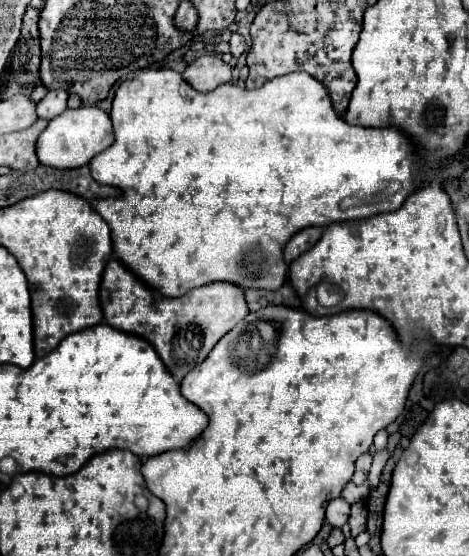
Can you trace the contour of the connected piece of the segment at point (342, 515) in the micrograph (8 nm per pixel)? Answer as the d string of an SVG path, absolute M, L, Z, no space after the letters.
M338 497L338 499L332 499L326 507L326 521L332 525L332 527L342 527L344 523L348 523L348 517L350 517L350 505Z

